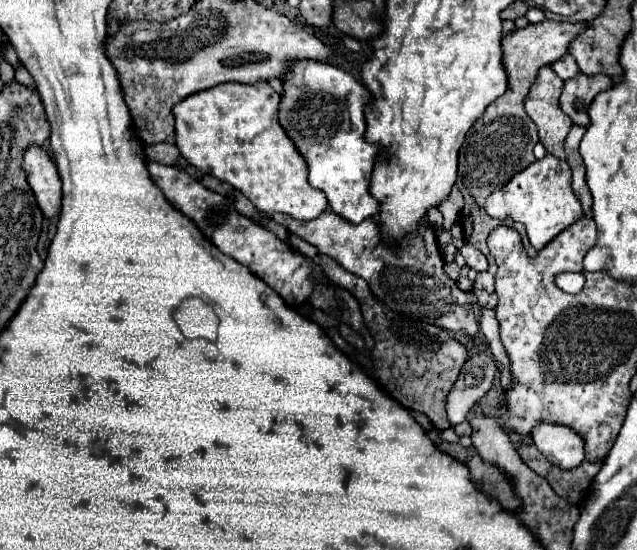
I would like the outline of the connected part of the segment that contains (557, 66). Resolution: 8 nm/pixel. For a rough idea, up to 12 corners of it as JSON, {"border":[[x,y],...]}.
{"border":[[570,54],[552,64],[552,70],[562,78],[574,78],[578,64]]}

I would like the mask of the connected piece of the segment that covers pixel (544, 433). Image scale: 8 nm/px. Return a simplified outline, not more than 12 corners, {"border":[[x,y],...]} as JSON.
{"border":[[540,424],[532,442],[560,470],[584,460],[584,440]]}

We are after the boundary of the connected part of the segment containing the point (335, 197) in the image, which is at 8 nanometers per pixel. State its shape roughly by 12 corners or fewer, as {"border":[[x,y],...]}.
{"border":[[290,60],[278,120],[308,184],[352,224],[368,192],[368,90],[342,68]]}

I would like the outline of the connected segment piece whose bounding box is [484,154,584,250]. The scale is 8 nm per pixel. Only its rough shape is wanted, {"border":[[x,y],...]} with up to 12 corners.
{"border":[[546,154],[484,210],[542,250],[584,214],[570,166]]}

